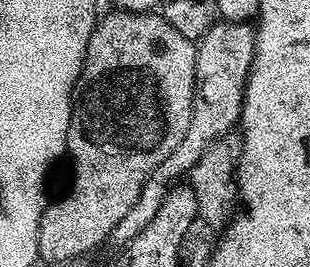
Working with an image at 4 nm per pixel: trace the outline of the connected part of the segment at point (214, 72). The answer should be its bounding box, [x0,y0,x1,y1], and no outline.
[110,20,256,250]

